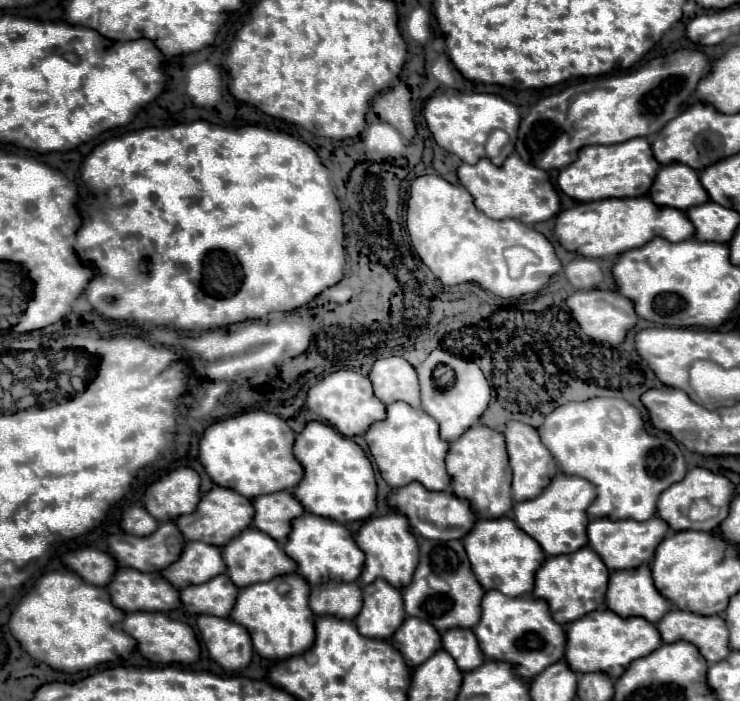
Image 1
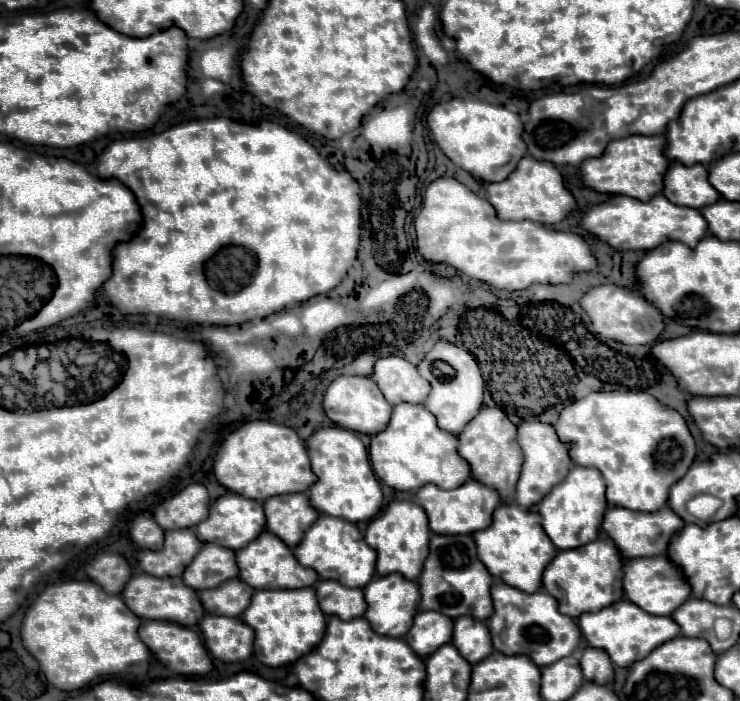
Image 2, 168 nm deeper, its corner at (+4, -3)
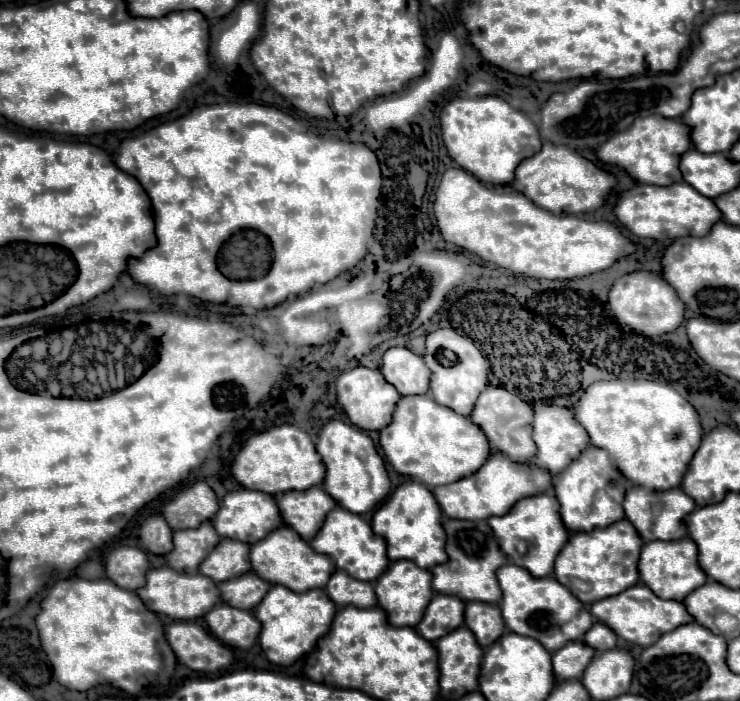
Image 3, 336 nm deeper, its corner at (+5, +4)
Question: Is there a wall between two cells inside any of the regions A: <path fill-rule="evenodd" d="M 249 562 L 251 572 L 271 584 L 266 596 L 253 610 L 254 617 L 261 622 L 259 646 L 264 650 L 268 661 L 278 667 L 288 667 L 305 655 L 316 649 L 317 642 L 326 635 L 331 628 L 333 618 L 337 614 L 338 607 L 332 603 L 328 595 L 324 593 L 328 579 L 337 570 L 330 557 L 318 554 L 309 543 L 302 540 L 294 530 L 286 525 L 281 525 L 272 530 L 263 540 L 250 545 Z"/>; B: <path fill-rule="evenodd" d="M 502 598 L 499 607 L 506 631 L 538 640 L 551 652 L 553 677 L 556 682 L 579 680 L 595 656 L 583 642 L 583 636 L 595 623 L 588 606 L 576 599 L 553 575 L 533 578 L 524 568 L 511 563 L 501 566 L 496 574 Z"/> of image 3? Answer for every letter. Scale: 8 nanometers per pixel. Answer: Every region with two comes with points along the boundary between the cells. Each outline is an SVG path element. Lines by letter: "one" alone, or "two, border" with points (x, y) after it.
A: two, border (271, 585), (285, 585), (293, 591), (299, 592), (314, 587), (322, 589)
B: two, border (581, 640), (569, 641), (551, 653)

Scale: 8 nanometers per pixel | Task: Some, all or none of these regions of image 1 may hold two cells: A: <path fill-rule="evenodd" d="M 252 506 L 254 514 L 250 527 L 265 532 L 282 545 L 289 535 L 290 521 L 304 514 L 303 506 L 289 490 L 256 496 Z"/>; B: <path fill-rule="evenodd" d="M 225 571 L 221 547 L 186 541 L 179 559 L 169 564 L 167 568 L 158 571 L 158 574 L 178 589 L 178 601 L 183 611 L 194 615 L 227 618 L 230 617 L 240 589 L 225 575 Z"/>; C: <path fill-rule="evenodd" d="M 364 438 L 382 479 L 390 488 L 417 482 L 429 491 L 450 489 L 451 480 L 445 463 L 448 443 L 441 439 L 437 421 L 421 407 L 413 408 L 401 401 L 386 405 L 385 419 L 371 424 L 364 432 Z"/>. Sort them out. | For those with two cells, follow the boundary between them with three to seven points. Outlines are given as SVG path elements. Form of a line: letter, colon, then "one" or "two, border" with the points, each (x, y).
A: one
B: two, border (223, 573), (218, 573), (201, 583), (189, 584), (178, 590)
C: one

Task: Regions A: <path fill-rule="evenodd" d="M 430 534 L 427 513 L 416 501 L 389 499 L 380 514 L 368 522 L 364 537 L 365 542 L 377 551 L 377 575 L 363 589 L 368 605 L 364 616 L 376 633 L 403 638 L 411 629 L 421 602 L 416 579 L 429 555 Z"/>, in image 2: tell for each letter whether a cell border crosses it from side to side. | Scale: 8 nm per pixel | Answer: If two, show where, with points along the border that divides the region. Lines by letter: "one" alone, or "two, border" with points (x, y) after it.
A: two, border (377, 575), (396, 571), (410, 580), (415, 580)

